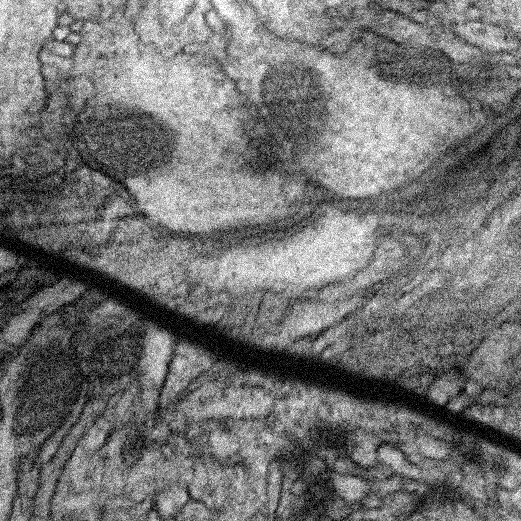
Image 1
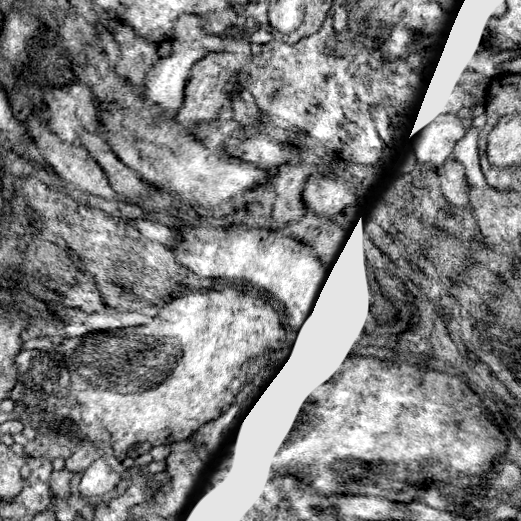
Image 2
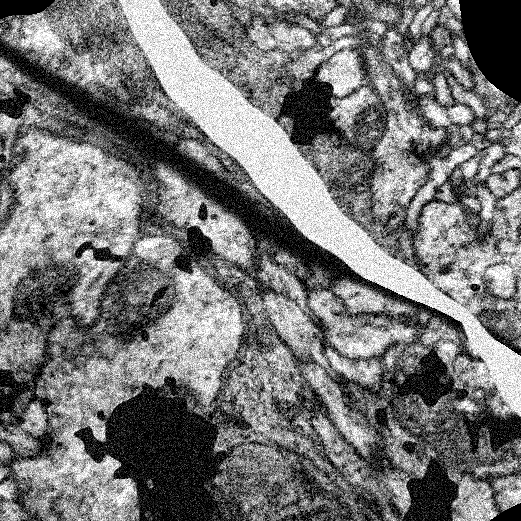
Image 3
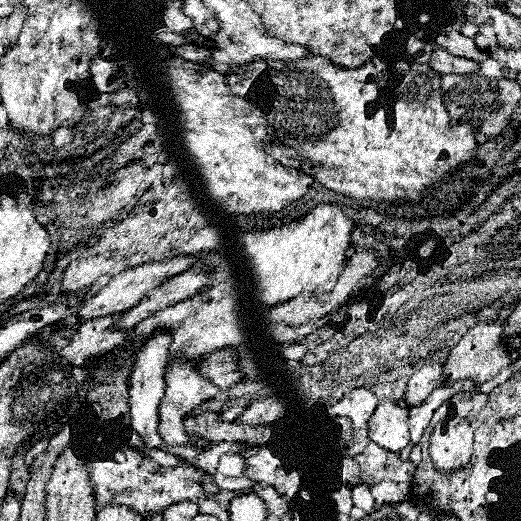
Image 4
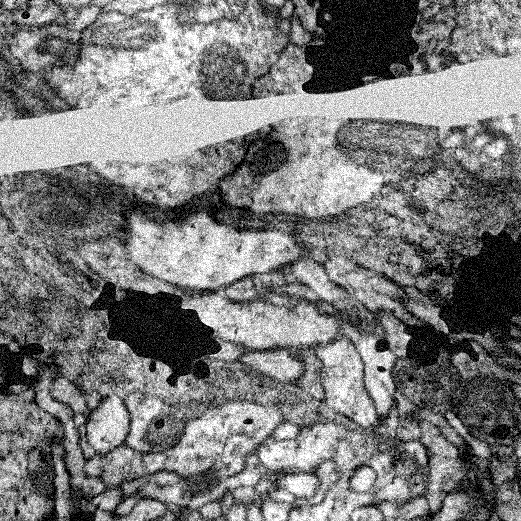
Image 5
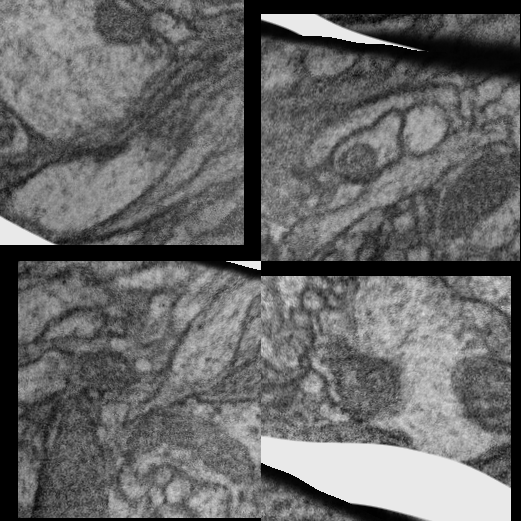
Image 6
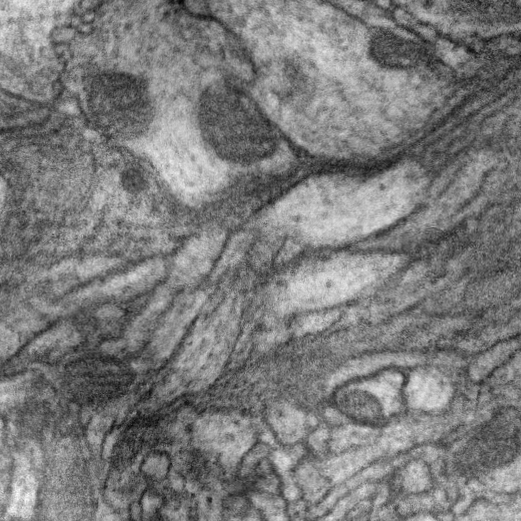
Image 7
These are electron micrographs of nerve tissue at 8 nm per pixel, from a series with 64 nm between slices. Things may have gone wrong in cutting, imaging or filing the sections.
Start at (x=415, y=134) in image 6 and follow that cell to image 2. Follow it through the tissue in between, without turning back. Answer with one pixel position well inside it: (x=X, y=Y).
(x=436, y=137)

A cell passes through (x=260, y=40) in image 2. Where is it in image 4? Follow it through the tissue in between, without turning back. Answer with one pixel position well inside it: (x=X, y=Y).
(x=231, y=484)

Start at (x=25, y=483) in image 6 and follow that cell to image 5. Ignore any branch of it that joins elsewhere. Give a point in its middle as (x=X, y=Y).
(x=512, y=510)

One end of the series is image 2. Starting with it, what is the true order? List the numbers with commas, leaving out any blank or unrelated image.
2, 4, 1, 5, 3, 7, 6

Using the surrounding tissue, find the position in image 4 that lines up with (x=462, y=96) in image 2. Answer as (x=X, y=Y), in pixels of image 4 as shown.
(x=393, y=477)

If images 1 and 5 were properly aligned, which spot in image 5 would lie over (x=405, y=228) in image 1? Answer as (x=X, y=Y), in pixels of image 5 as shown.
(x=102, y=236)

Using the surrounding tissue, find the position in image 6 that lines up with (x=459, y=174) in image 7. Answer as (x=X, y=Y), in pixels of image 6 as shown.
(x=180, y=157)

